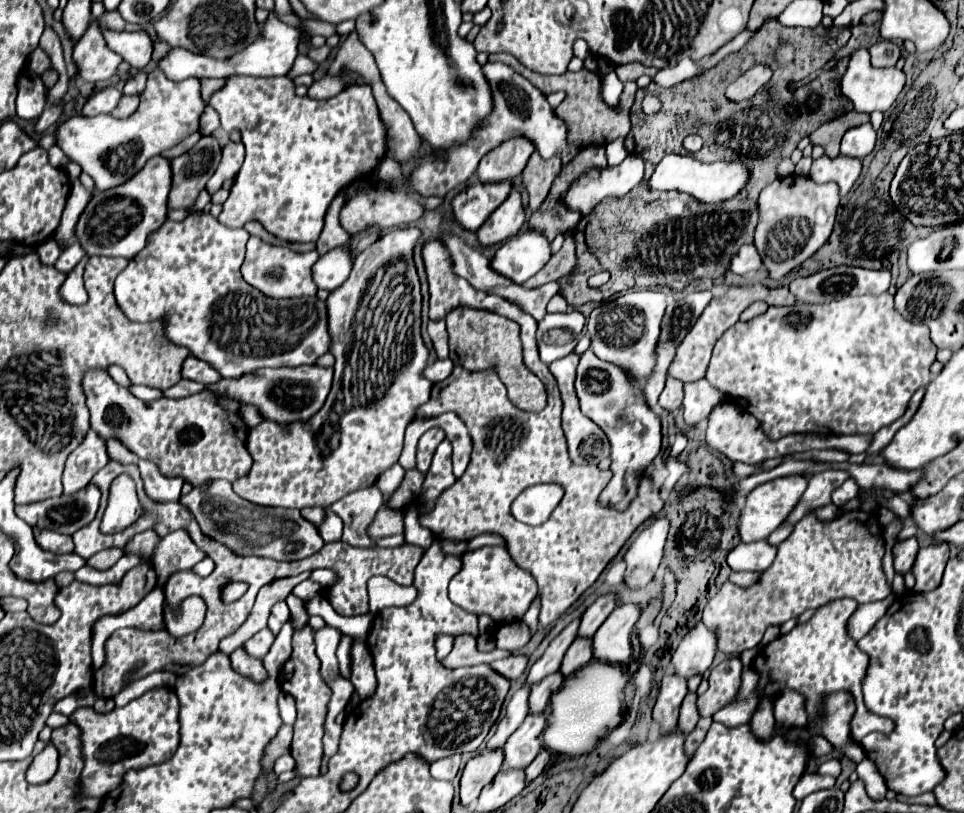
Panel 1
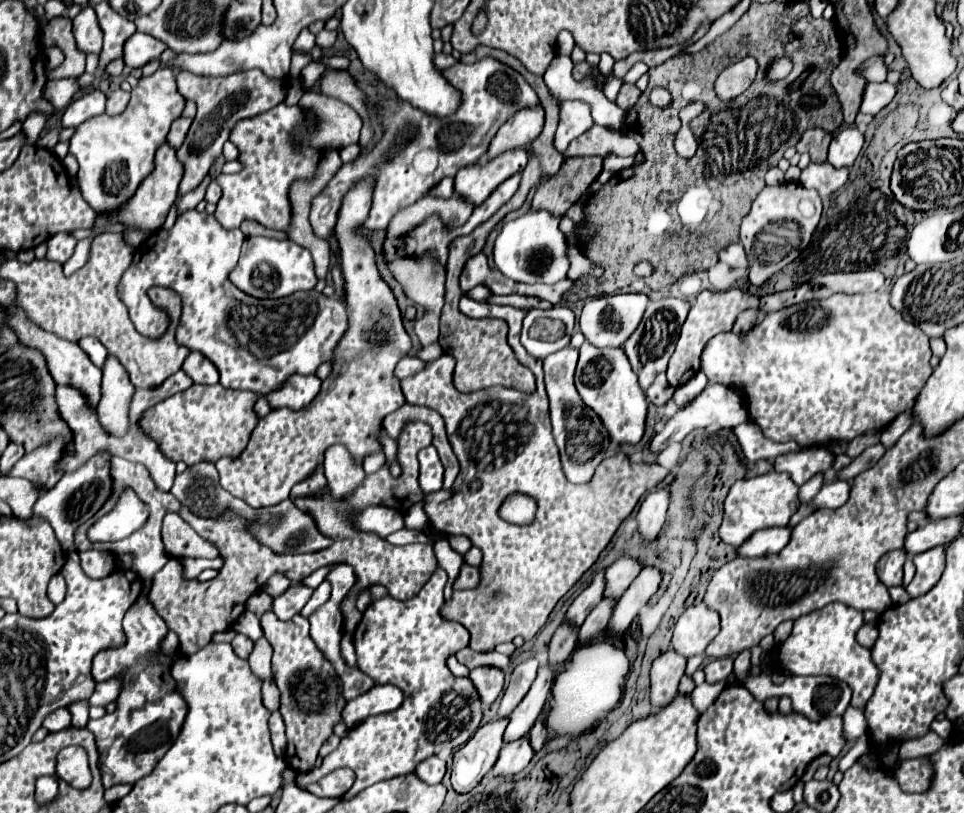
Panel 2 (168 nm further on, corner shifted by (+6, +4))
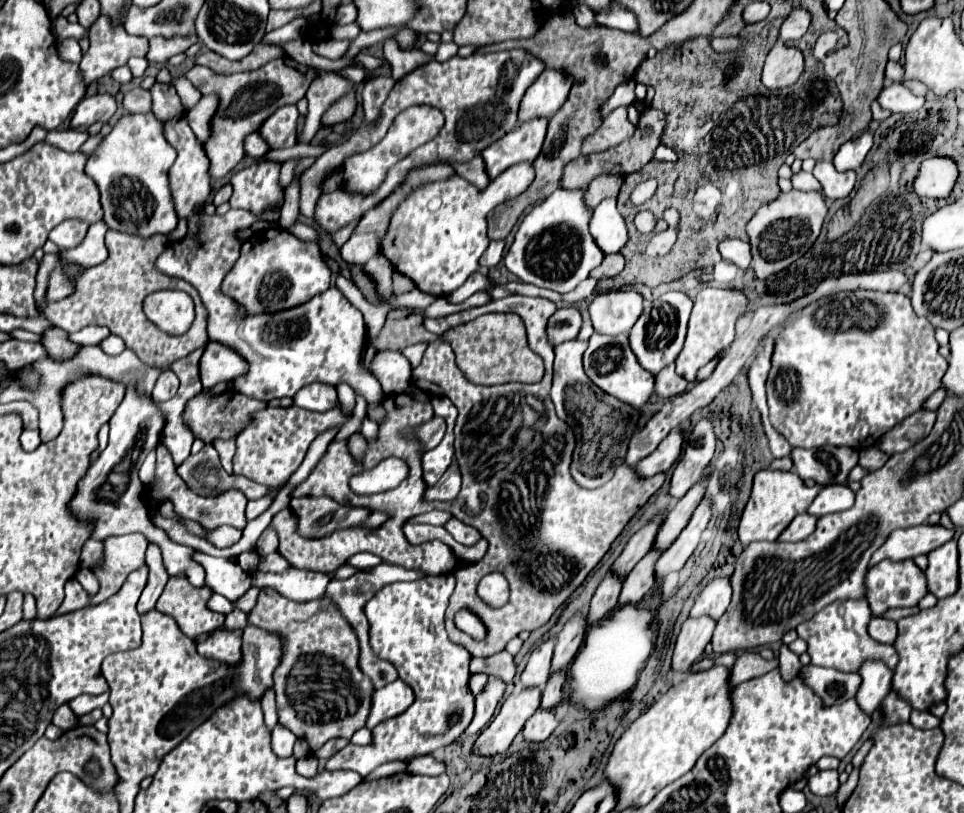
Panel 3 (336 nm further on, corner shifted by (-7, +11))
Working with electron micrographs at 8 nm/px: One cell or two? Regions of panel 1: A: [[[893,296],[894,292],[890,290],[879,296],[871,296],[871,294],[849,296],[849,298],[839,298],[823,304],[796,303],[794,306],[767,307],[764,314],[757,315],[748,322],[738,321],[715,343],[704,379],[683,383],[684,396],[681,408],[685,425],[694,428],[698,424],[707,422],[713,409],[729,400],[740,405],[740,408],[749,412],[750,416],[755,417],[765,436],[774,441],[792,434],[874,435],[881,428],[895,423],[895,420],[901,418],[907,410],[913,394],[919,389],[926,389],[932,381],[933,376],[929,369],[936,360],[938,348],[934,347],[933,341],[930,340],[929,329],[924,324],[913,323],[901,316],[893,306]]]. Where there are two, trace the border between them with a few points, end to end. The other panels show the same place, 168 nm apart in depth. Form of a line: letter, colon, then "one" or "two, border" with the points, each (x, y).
A: two, border (704, 379), (714, 387), (719, 388), (730, 399)

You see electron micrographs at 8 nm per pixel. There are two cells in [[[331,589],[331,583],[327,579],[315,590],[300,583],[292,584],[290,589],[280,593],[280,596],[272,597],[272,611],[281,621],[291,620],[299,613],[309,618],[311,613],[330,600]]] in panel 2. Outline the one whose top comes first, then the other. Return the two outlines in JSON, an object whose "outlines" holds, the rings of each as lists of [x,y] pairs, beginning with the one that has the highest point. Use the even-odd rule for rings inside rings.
{"outlines":[[[[327,579],[321,582],[321,584],[317,586],[317,589],[313,590],[314,592],[311,596],[311,599],[309,599],[307,604],[305,604],[305,607],[302,608],[302,612],[300,614],[302,614],[305,618],[309,618],[311,613],[315,612],[315,610],[318,610],[318,608],[330,600],[332,591],[331,589],[331,583]]],[[[300,583],[292,584],[290,589],[272,597],[272,611],[281,621],[288,621],[302,612],[308,600],[313,595],[313,590]]]]}

